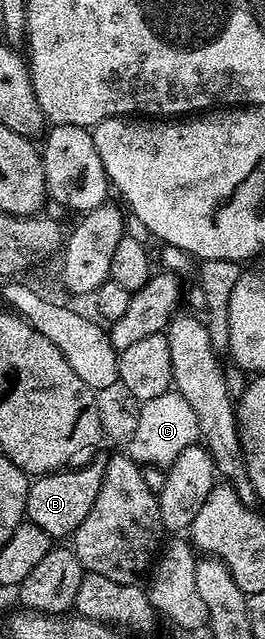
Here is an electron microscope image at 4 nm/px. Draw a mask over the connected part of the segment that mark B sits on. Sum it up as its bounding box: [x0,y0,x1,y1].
[26,457,107,540]

